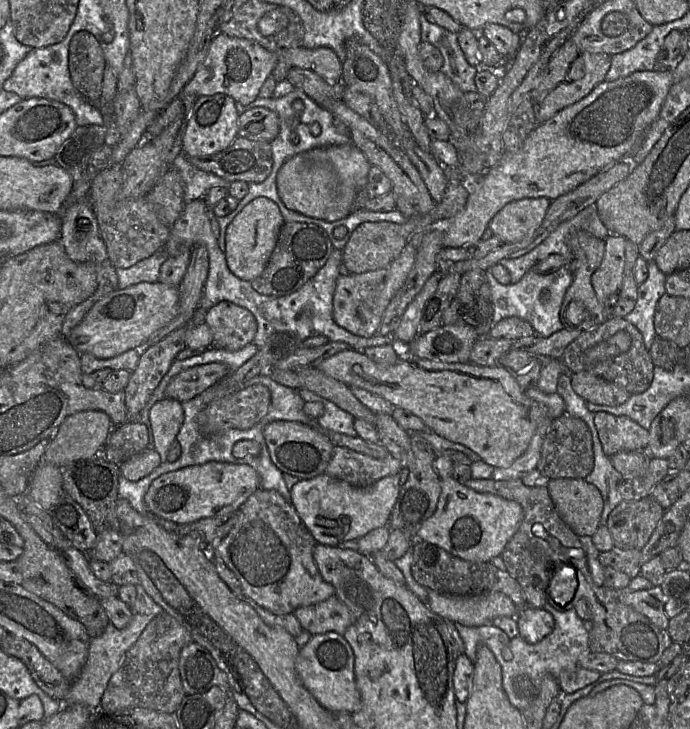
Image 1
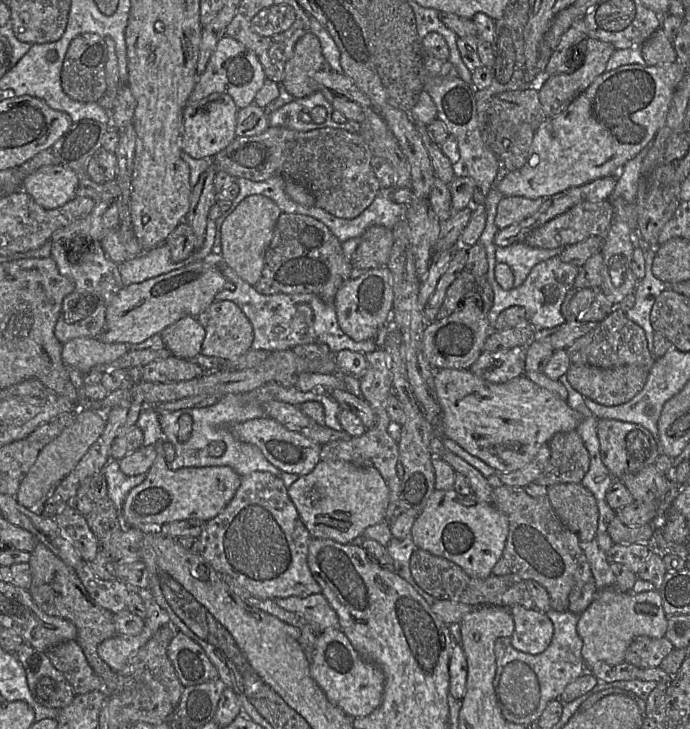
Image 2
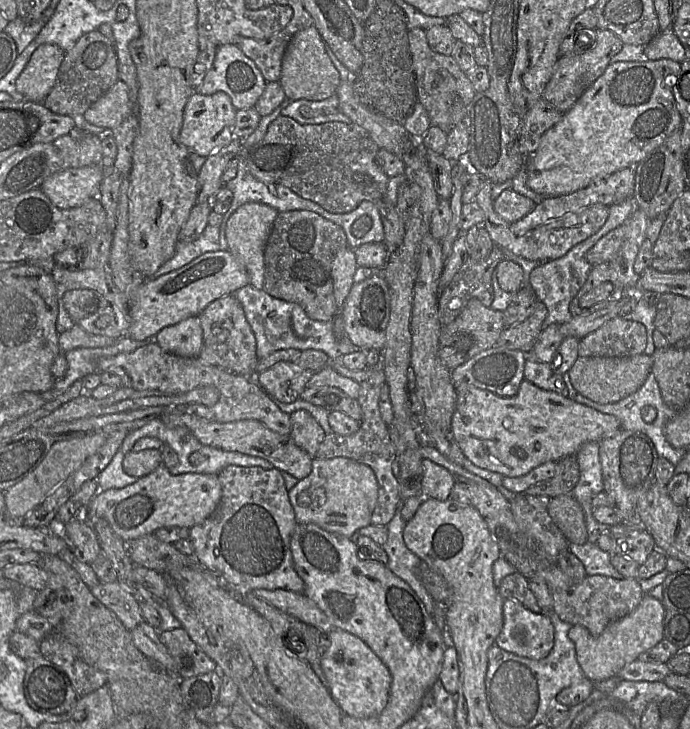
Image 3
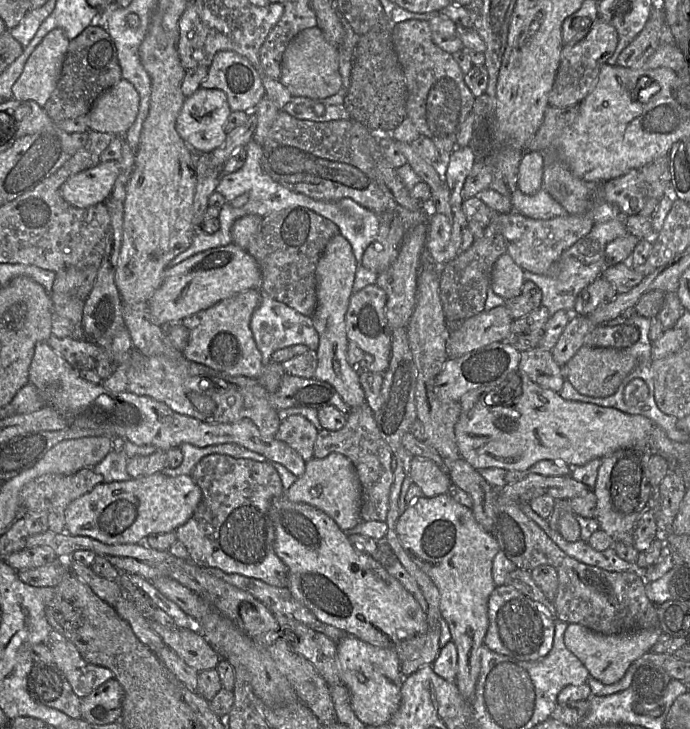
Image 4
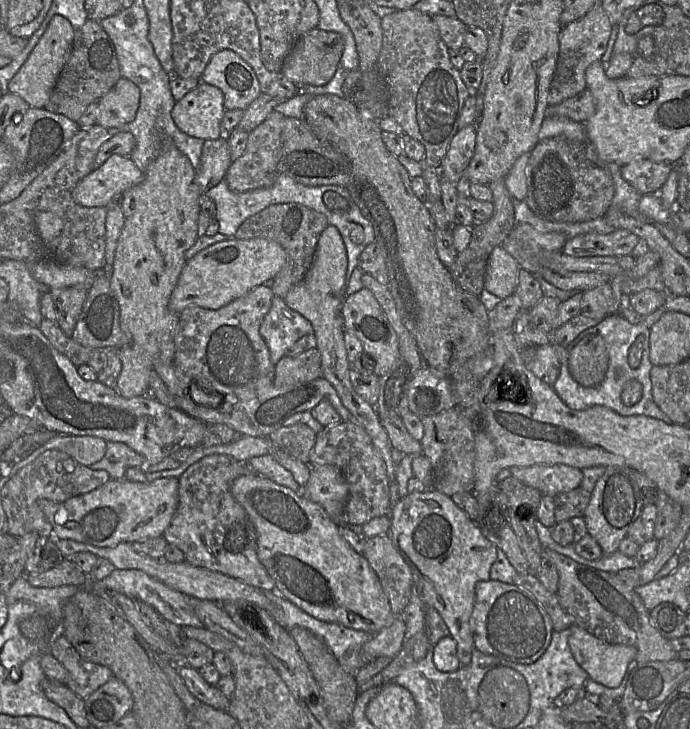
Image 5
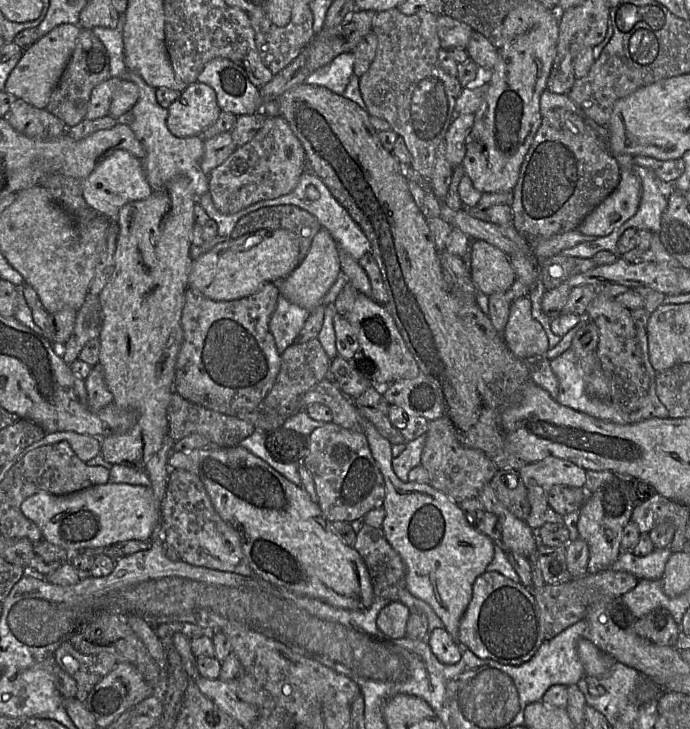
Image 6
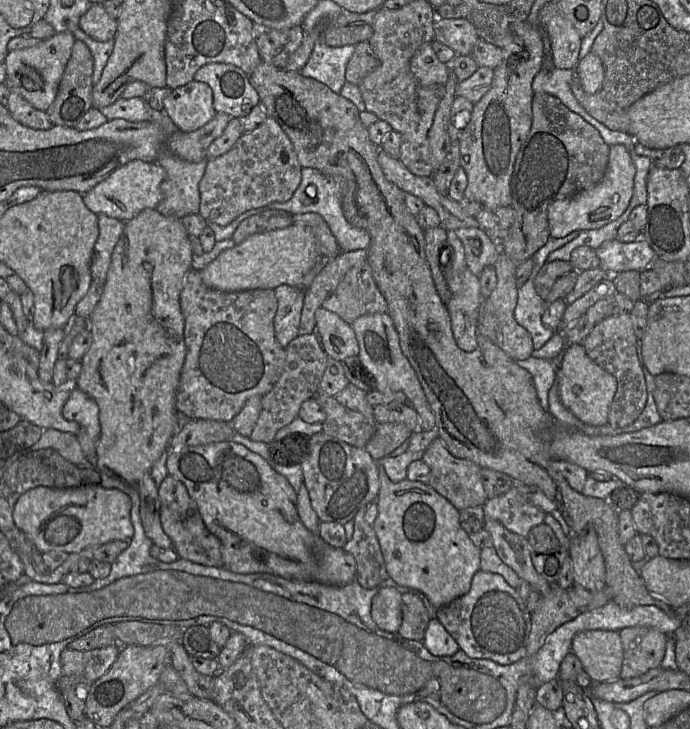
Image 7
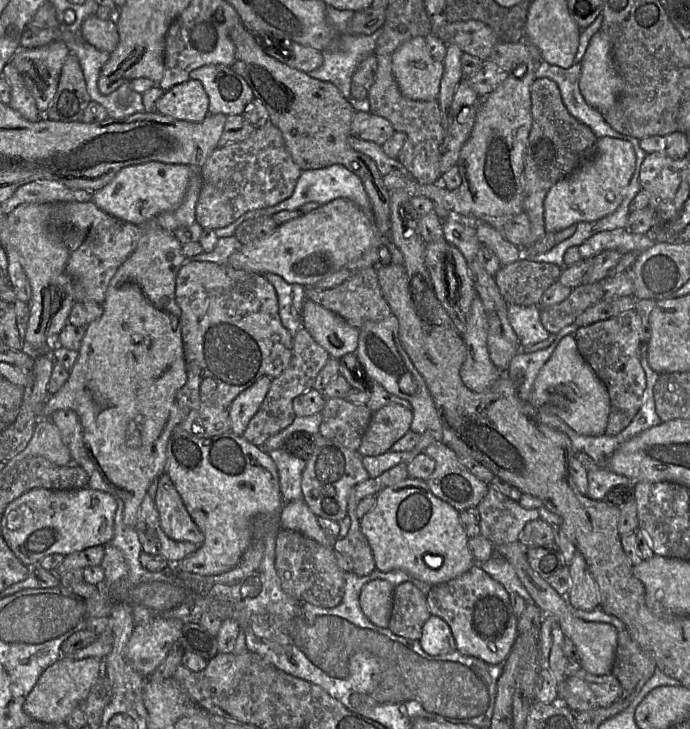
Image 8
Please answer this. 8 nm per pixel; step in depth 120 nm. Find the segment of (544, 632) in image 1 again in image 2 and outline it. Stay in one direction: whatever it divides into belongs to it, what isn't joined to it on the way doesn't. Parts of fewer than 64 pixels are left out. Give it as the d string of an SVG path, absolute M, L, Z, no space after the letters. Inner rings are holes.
M512 606L509 609L513 621L514 632L510 638L512 646L521 652L537 655L550 645L554 626L549 617L537 610Z

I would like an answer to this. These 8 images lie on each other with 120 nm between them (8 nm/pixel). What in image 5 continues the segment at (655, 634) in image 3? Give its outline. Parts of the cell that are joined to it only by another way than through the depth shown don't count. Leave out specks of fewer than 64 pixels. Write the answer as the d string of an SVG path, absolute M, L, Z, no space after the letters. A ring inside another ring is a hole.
M573 624L568 638L570 651L589 678L608 688L621 684L629 663L635 660L634 646L601 640Z

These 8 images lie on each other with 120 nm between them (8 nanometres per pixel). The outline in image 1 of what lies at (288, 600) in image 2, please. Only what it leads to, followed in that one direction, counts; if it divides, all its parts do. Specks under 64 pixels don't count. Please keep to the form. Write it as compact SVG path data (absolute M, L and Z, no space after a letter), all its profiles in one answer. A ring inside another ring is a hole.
M332 596L311 606L299 607L292 614L299 620L303 630L308 631L312 635L336 632L343 636L346 629L352 623L349 609L336 596Z

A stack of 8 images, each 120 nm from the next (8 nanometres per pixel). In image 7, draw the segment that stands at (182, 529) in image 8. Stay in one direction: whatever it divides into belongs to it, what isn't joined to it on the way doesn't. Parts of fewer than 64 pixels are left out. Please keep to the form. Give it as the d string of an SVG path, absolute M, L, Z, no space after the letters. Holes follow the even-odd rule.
M168 474L159 485L158 493L161 525L171 539L178 557L203 566L222 567L221 543L205 526L197 504L190 497L185 485Z

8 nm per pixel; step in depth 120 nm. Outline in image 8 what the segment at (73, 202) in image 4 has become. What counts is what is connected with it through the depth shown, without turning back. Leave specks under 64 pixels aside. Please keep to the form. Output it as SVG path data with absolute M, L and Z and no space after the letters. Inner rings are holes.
M147 162L122 168L113 180L92 195L91 201L104 212L135 225L154 220L159 214L175 210L182 202L192 175L199 171L185 164Z

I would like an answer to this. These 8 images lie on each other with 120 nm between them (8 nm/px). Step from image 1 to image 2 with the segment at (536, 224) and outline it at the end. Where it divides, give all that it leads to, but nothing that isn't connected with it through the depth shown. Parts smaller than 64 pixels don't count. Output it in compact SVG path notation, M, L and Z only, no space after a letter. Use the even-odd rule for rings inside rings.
M504 196L498 203L495 224L502 230L517 224L538 211L545 198L528 199L522 196Z

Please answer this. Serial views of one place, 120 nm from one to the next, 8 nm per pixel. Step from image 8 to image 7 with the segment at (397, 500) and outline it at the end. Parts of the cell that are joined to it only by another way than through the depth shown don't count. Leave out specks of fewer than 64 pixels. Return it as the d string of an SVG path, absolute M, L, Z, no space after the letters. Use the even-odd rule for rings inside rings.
M379 465L378 477L378 516L372 528L379 541L389 577L401 586L423 592L435 609L465 595L471 587L473 576L480 570L481 549L474 545L461 527L460 511L428 484L410 481L407 478L393 483Z

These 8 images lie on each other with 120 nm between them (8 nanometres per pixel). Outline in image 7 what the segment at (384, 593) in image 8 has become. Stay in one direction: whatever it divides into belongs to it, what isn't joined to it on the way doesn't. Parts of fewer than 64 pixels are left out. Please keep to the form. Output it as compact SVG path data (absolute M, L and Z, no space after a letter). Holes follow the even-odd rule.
M381 587L371 603L371 618L385 632L397 633L402 622L402 594L393 587Z

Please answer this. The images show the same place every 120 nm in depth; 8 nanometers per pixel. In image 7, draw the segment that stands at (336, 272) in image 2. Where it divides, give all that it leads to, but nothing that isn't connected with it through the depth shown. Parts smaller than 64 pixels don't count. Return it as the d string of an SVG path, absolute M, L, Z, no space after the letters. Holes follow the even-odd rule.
M271 209L244 219L234 231L232 240L239 244L253 234L285 228L291 224L292 214Z

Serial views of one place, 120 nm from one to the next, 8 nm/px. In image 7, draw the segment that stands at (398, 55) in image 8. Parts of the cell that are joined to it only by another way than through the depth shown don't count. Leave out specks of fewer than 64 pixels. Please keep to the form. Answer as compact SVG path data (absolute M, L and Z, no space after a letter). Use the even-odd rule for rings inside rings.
M431 43L423 44L410 61L410 68L419 84L443 86L450 76L449 64L441 62Z

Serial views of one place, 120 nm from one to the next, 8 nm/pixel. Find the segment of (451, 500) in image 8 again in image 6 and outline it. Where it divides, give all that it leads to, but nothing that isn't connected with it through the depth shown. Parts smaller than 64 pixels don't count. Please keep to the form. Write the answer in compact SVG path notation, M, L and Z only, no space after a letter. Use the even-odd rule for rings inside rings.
M446 416L429 422L420 465L428 472L429 484L457 504L466 499L478 498L481 490L498 471L483 451L465 447L458 441L455 428Z

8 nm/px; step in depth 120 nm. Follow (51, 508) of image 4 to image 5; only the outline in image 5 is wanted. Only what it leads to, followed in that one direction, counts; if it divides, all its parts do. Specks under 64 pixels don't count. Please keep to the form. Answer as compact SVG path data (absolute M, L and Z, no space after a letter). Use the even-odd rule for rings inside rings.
M47 450L33 462L22 467L5 483L1 490L1 502L7 523L6 532L20 537L30 532L38 533L41 538L52 537L52 526L39 507L40 499L63 502L67 499L88 493L110 480L105 470L94 470L75 461L60 450Z

